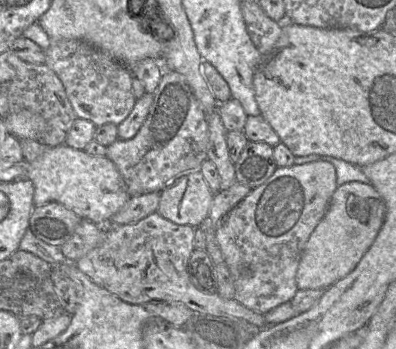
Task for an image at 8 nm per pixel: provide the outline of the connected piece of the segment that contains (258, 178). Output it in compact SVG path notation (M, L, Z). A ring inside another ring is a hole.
M248 141L234 163L236 181L250 189L263 184L276 169L273 148L263 142Z

